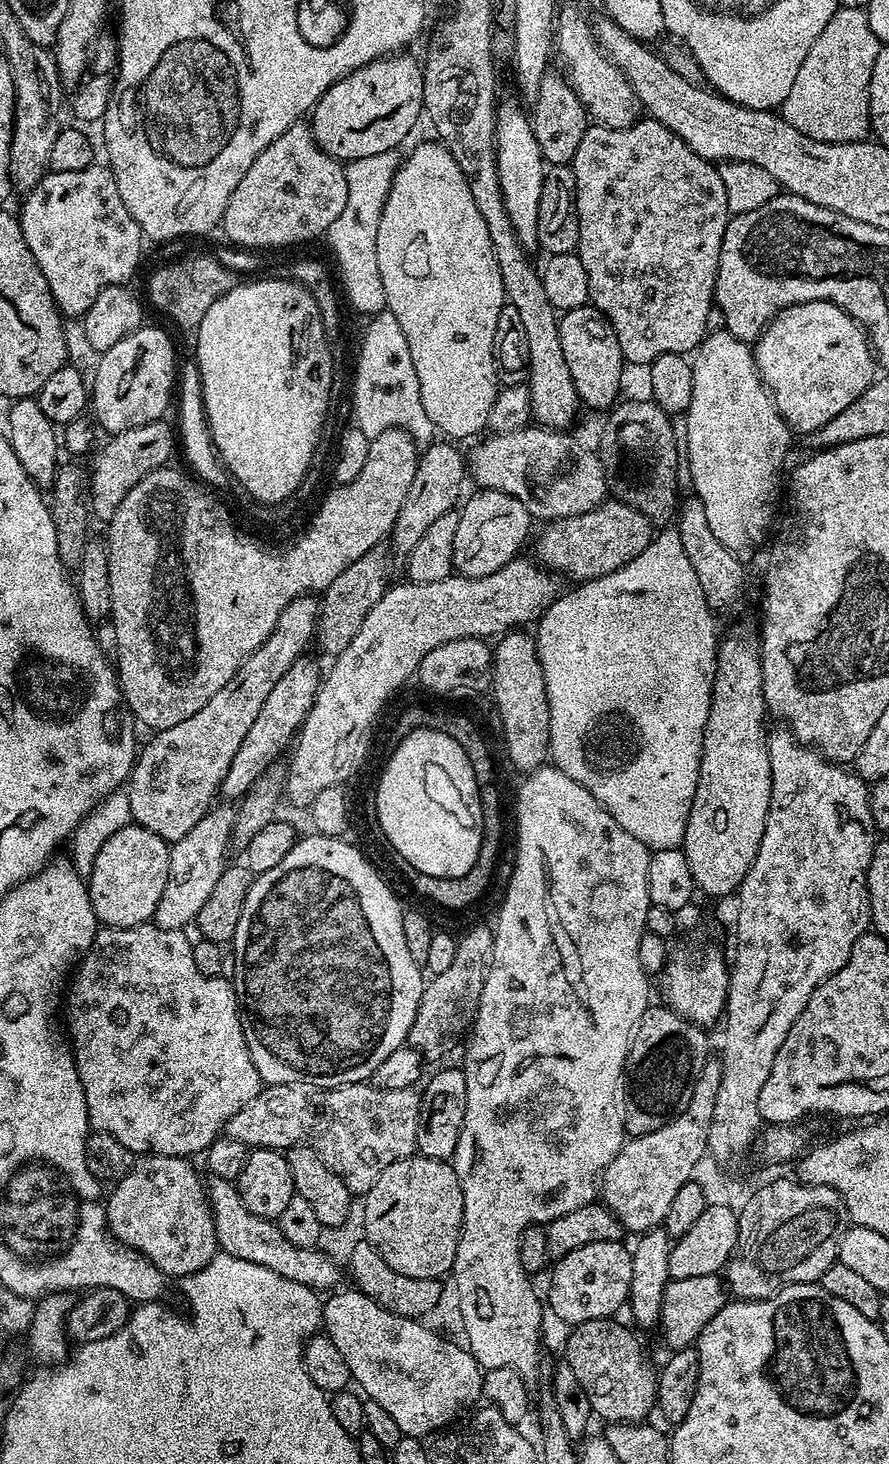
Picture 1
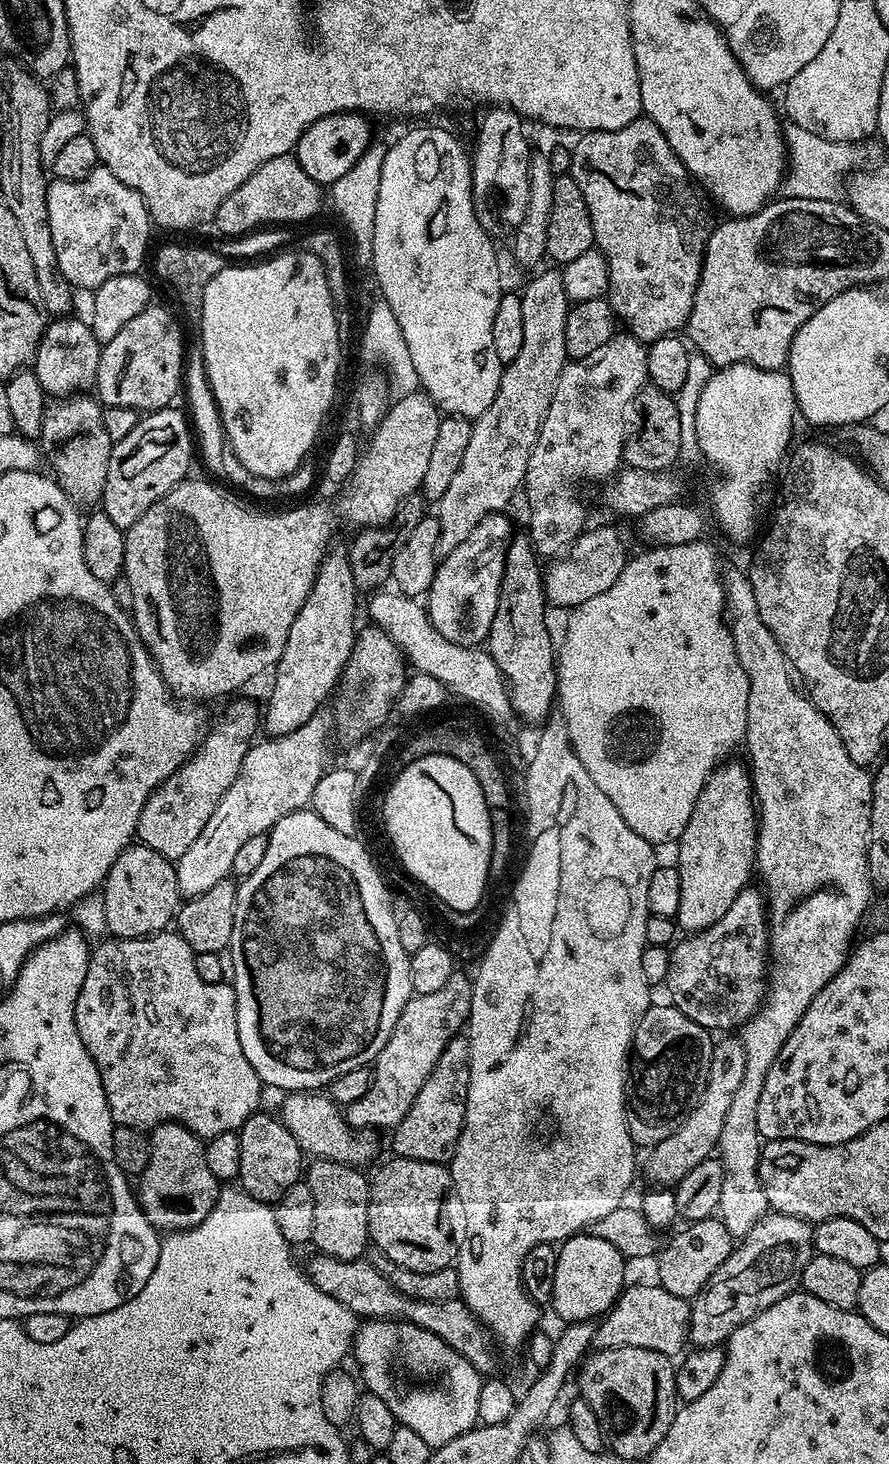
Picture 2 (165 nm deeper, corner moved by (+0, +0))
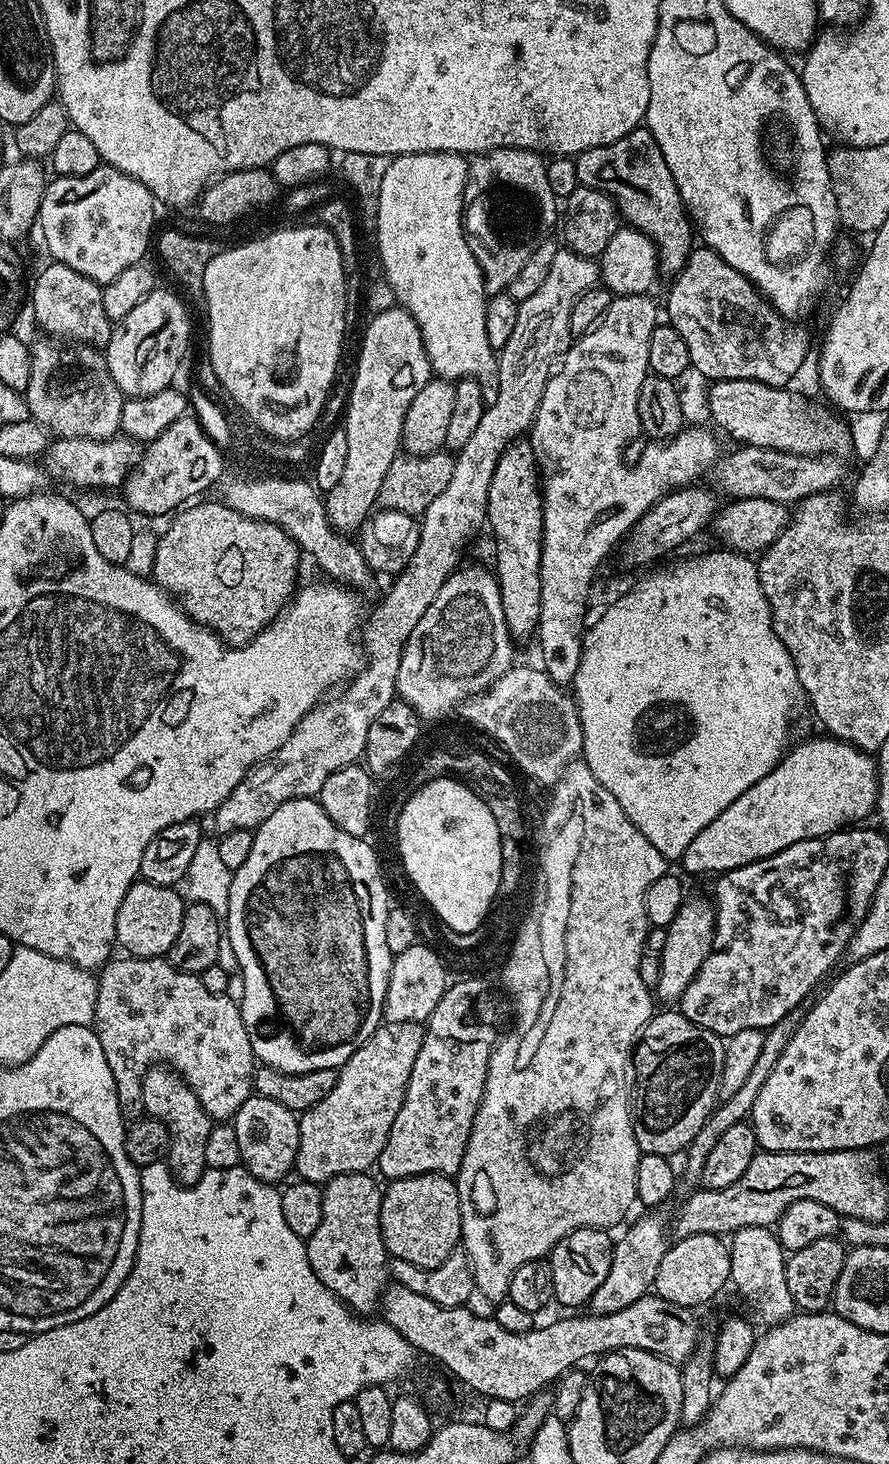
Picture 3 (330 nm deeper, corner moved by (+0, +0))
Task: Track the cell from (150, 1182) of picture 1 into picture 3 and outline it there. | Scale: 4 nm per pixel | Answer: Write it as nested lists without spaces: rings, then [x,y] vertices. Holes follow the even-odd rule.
[[[156,1064],[148,1069],[148,1073],[144,1075],[142,1090],[145,1113],[153,1120],[161,1120],[172,1135],[166,1163],[173,1176],[182,1184],[196,1184],[208,1168],[206,1138],[210,1138],[214,1123],[212,1117],[206,1114],[194,1090],[190,1090],[188,1083],[167,1064]]]

